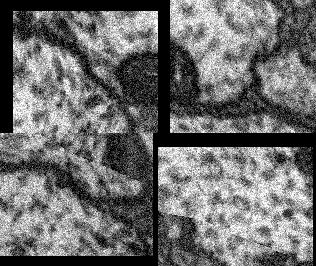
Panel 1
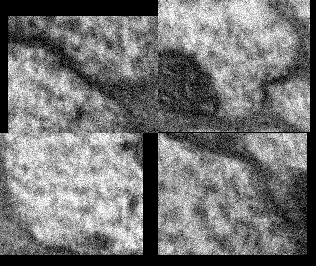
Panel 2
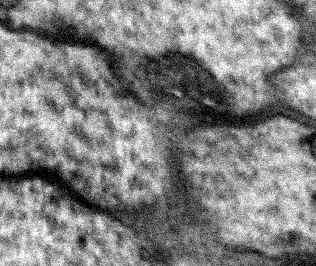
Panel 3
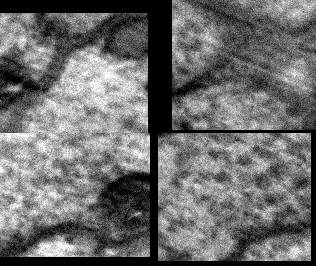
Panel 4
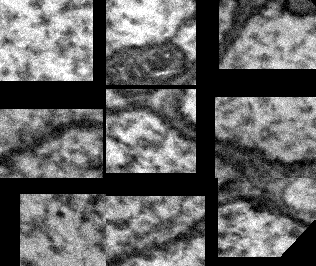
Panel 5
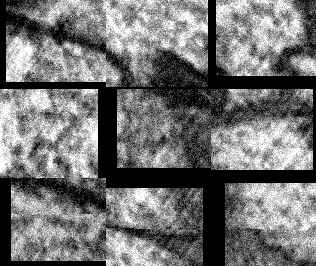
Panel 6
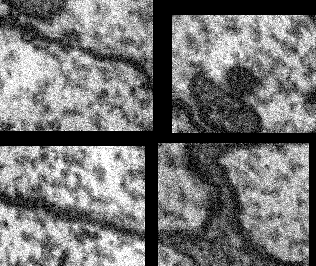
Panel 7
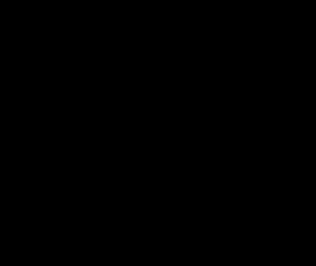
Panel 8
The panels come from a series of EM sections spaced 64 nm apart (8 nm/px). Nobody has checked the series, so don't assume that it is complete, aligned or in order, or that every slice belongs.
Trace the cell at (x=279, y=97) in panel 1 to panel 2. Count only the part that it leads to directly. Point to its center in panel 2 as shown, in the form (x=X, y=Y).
(x=299, y=101)

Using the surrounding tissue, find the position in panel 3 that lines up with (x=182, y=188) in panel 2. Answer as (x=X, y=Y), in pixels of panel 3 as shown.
(x=27, y=81)

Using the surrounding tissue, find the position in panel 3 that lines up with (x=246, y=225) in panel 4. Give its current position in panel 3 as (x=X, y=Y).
(x=45, y=163)

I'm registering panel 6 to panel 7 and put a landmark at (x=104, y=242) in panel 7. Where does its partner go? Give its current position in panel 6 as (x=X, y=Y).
(x=118, y=243)

